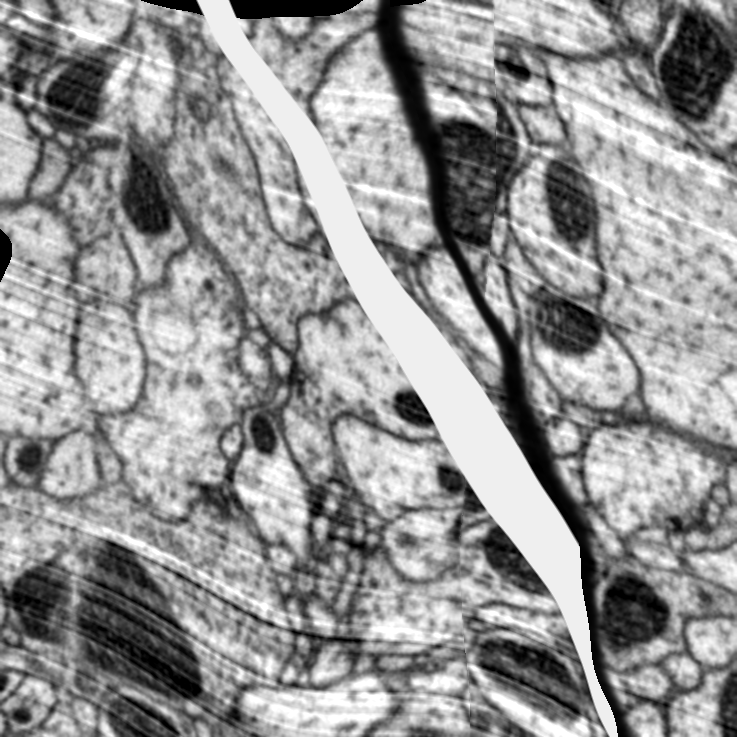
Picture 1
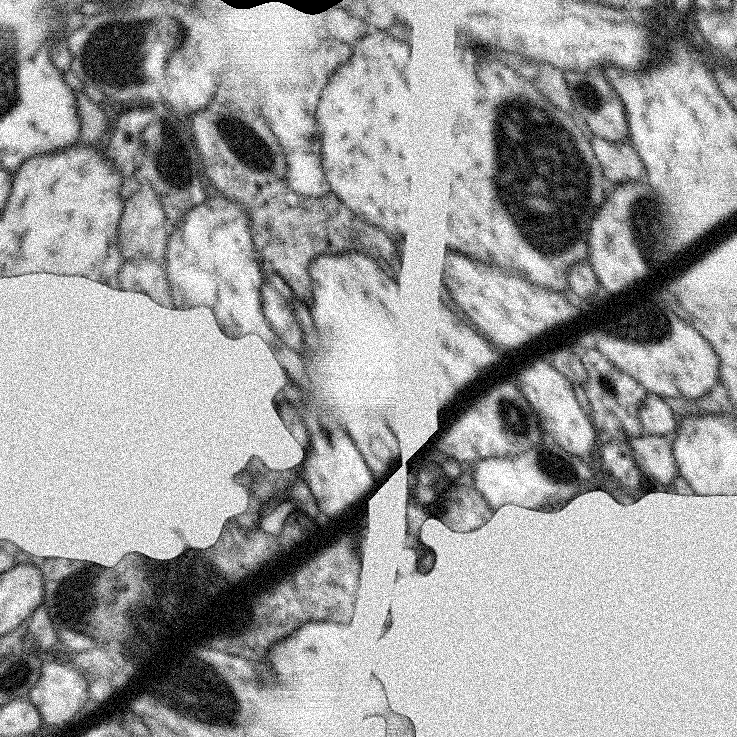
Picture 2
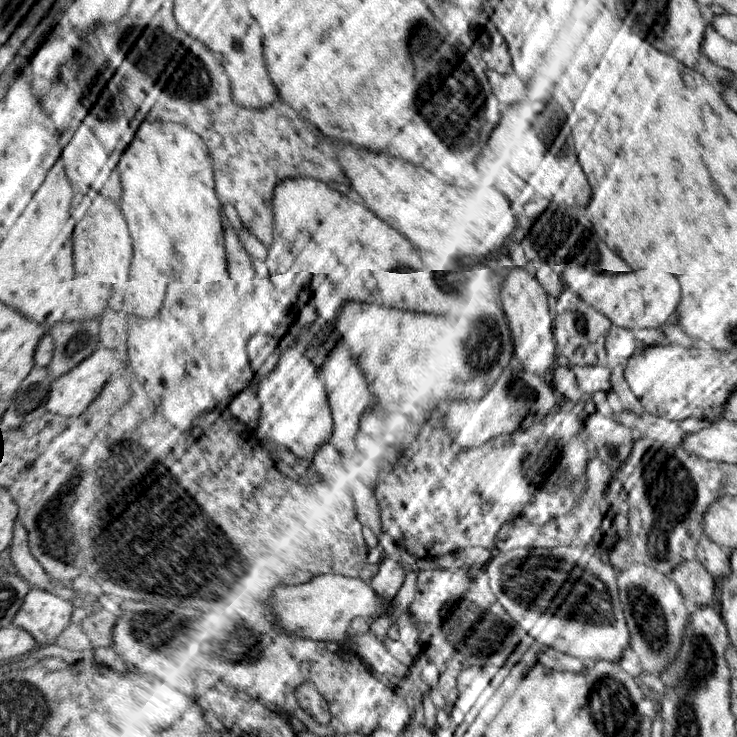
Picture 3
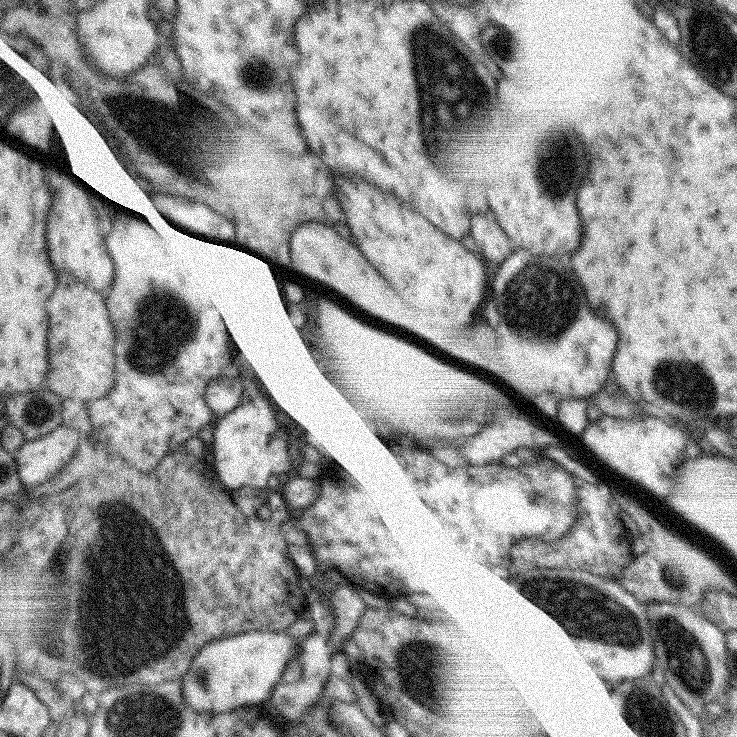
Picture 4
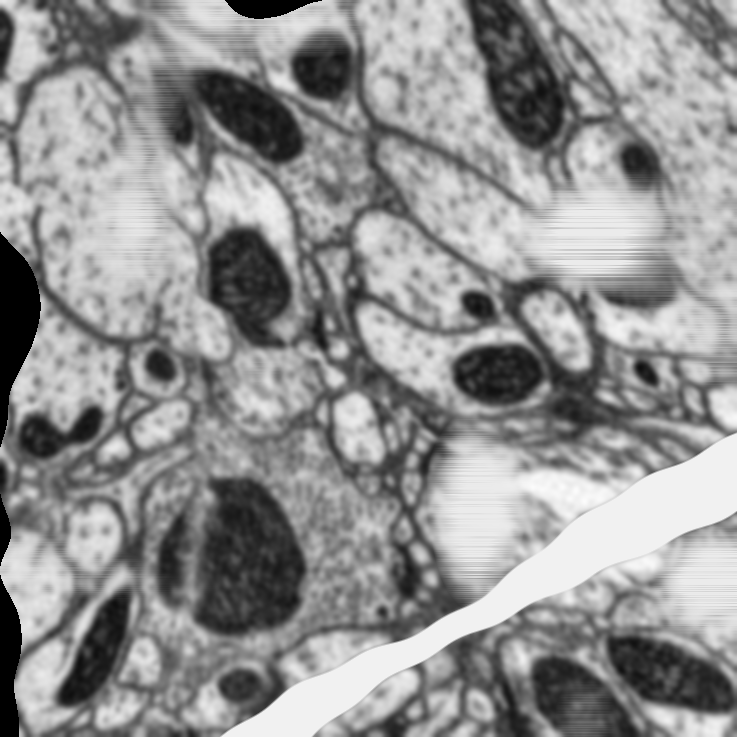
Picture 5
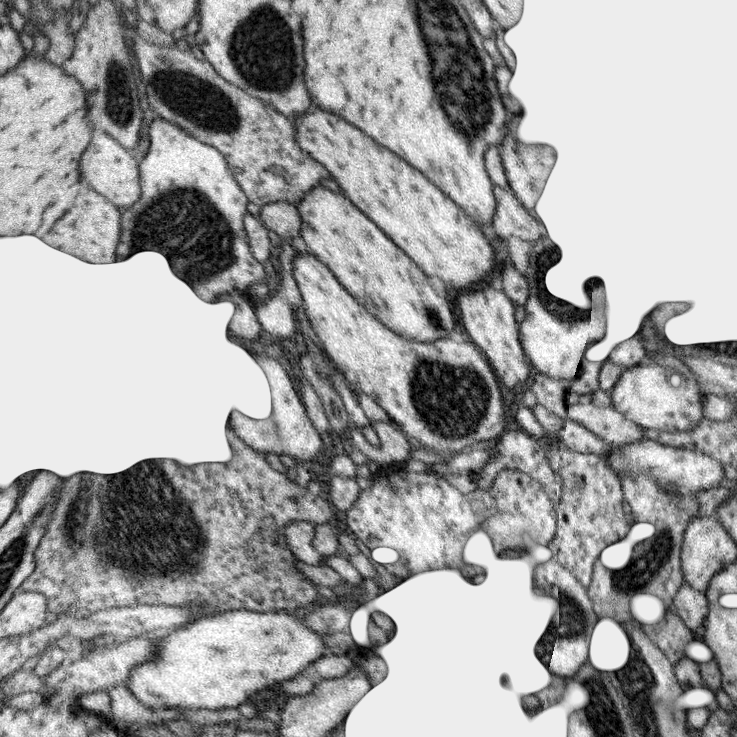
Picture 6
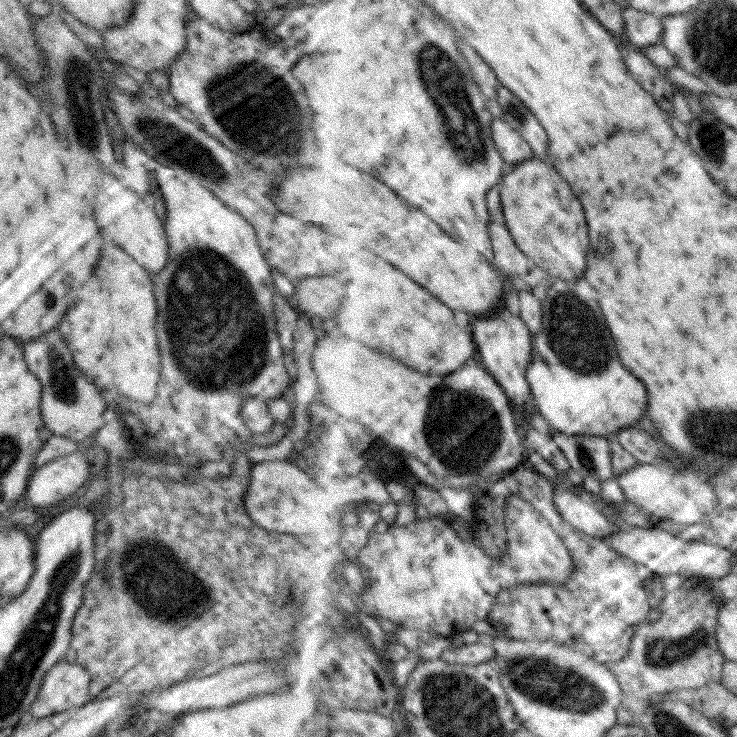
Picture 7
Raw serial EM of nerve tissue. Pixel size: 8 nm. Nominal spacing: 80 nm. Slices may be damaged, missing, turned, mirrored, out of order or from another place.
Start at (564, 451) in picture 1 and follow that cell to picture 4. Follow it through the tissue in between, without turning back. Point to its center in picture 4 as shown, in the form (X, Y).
(575, 417)

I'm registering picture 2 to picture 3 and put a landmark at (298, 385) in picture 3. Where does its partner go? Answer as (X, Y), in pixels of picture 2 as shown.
(341, 467)

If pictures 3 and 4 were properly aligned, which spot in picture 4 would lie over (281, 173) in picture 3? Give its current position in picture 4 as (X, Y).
(299, 223)

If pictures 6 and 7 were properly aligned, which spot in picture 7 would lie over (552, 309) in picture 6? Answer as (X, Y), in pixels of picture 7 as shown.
(561, 351)

